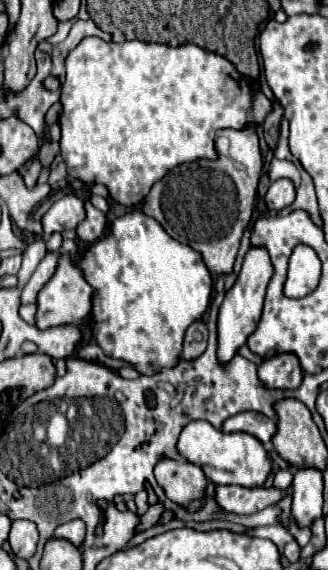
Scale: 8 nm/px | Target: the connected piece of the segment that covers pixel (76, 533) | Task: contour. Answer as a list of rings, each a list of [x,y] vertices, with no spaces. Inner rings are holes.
[[[75,519],[75,521],[69,521],[69,523],[63,523],[61,527],[55,529],[55,539],[65,539],[69,543],[73,543],[75,547],[79,547],[85,539],[85,523],[81,519]]]

